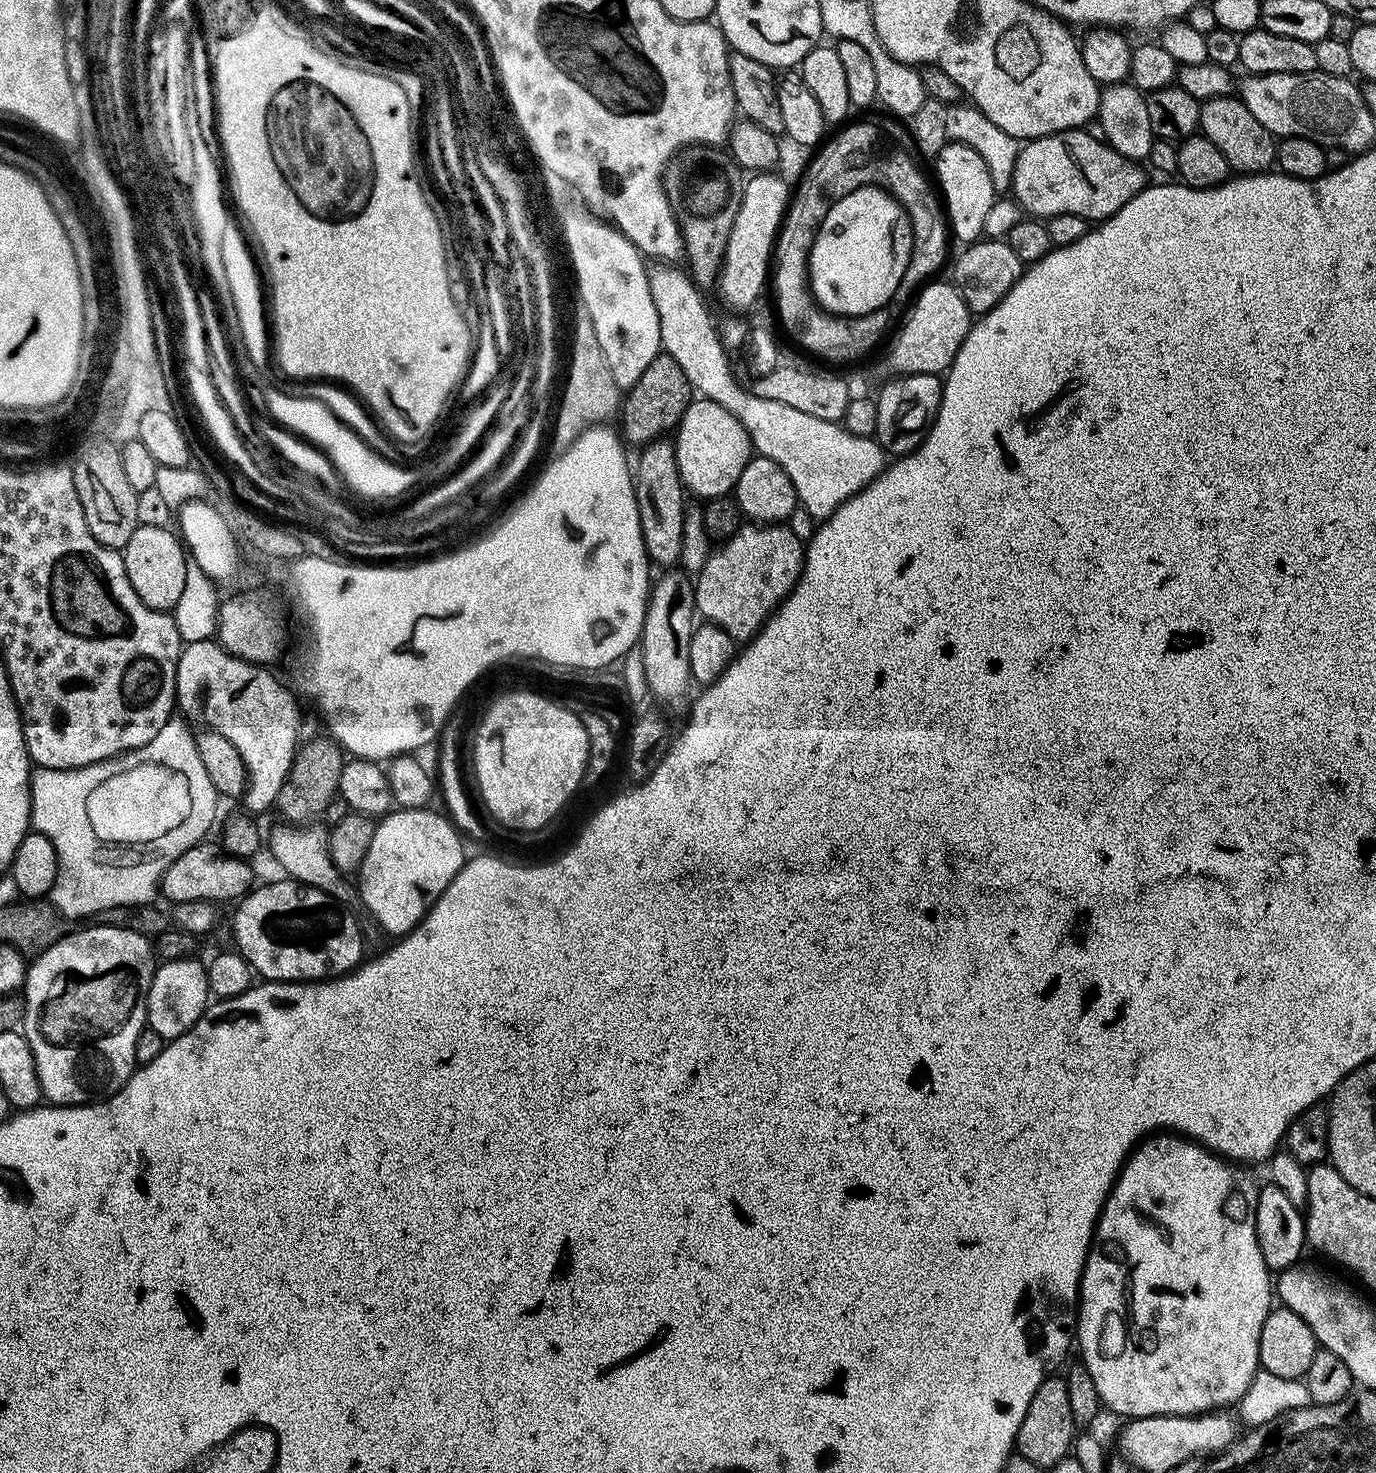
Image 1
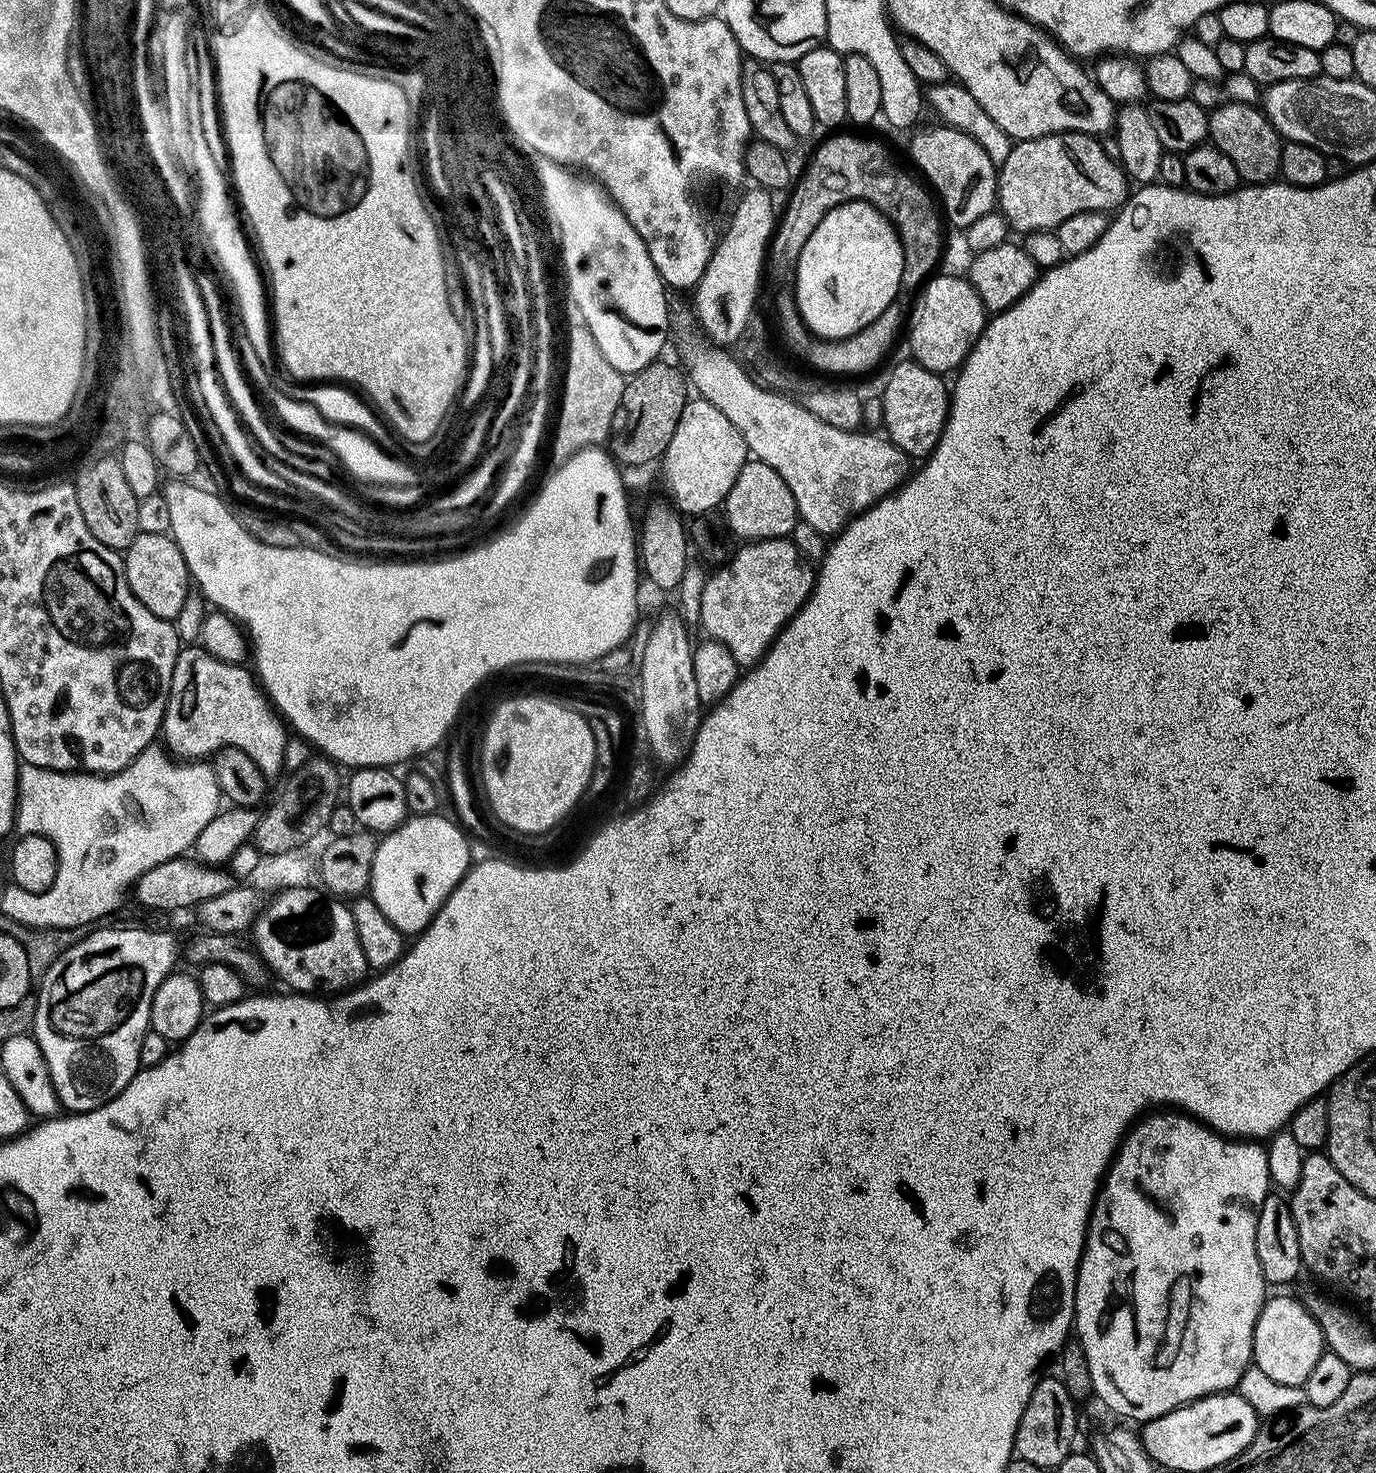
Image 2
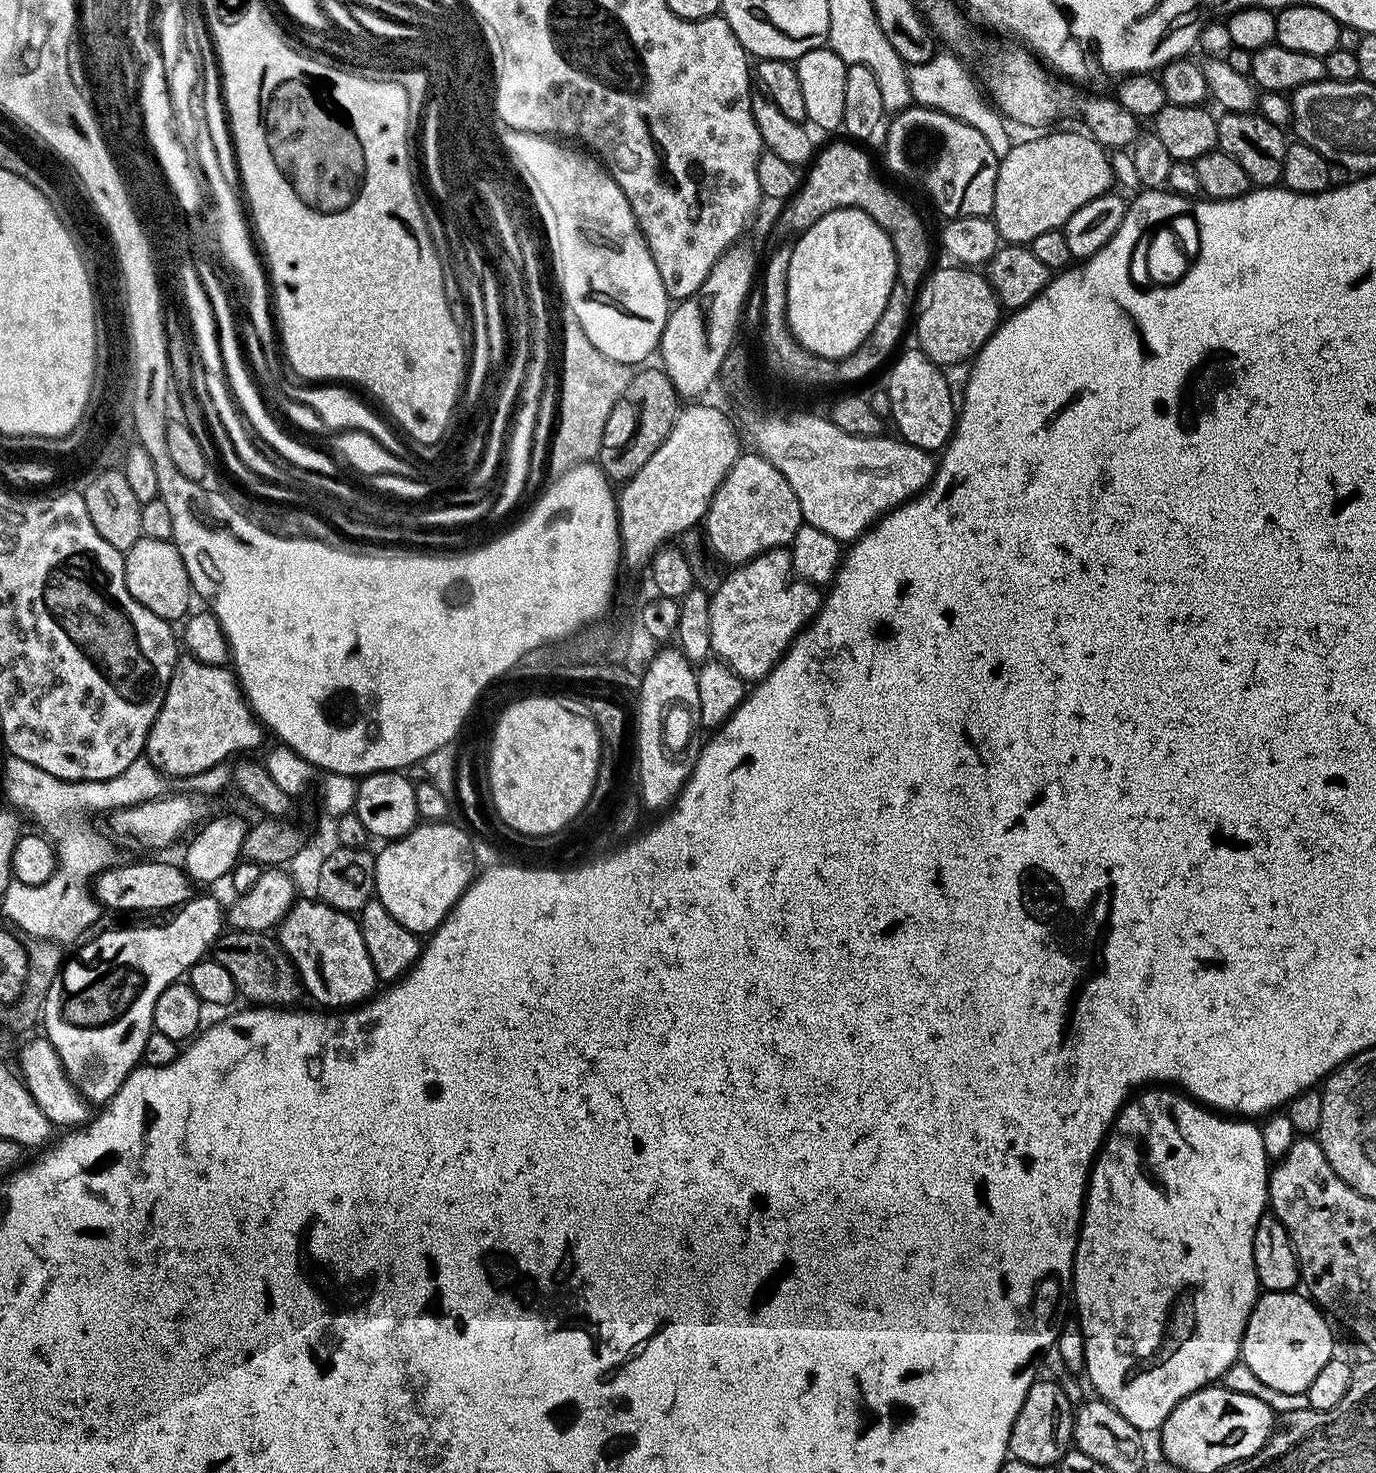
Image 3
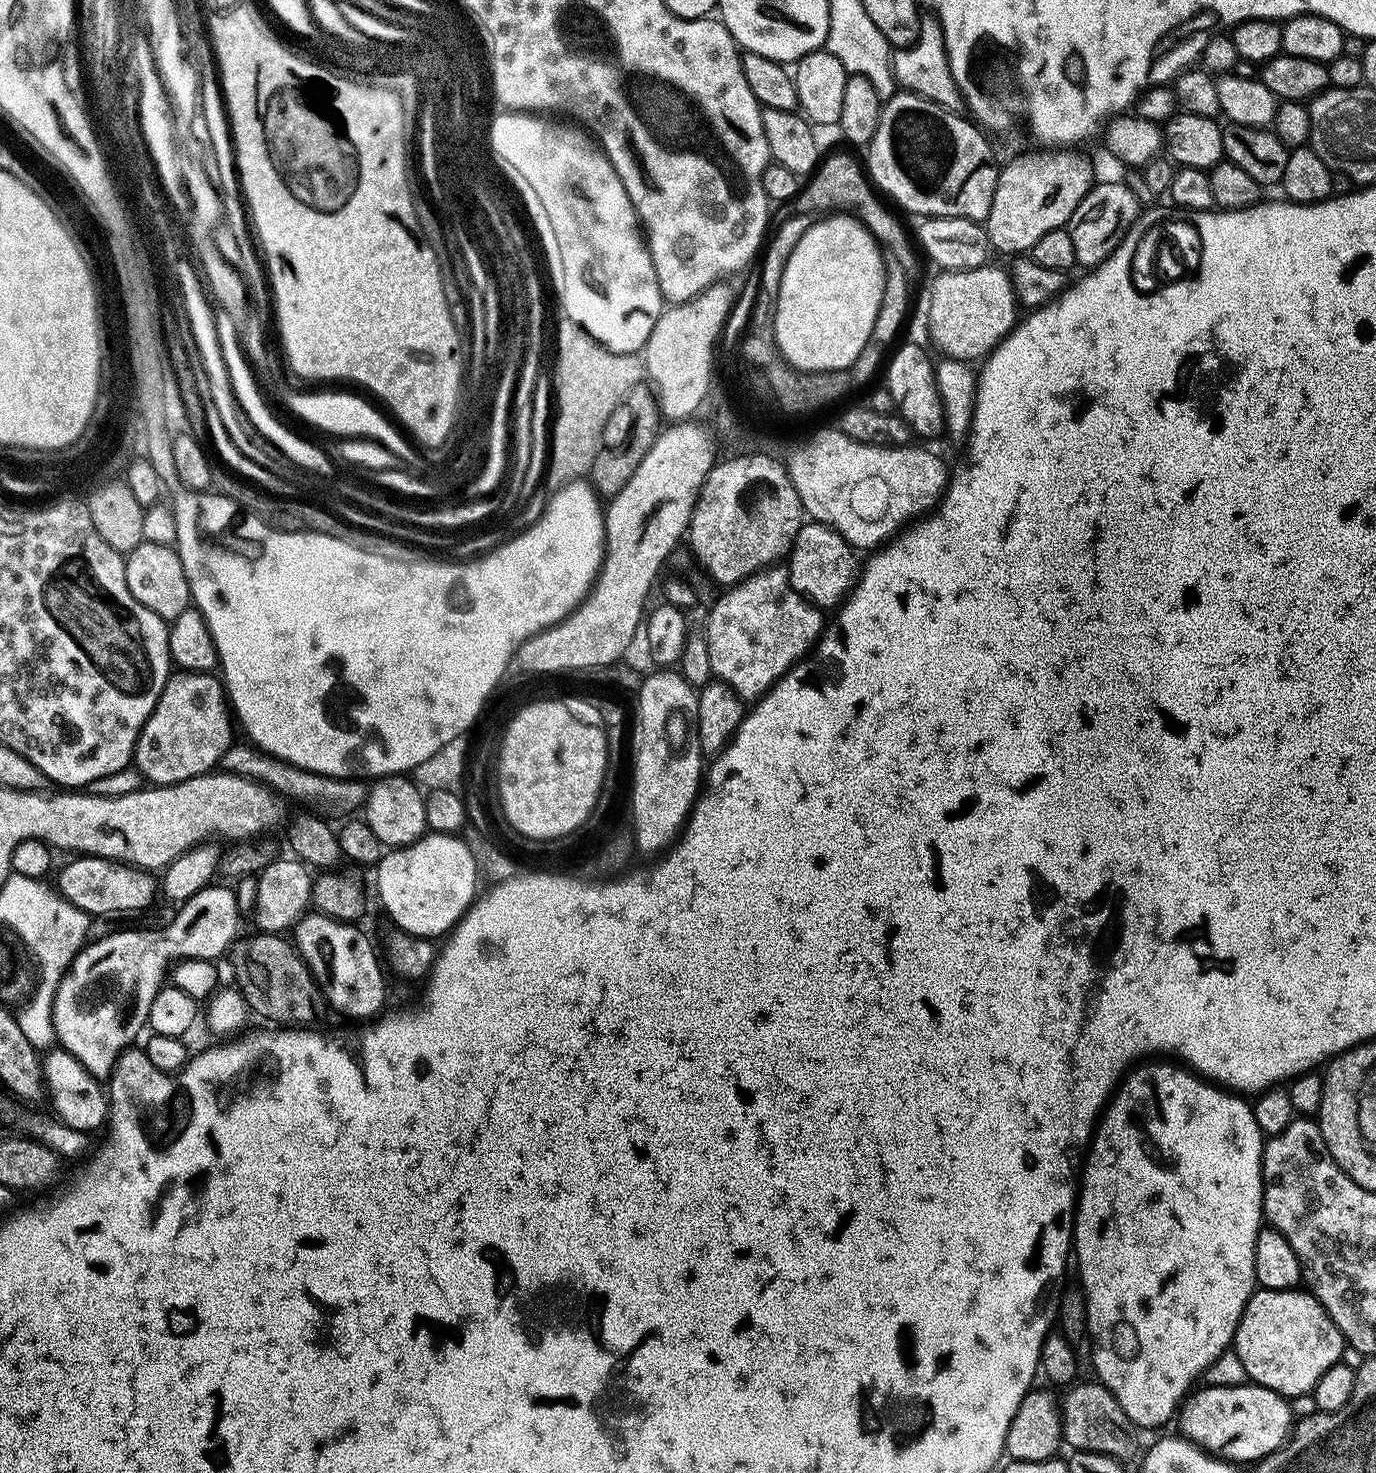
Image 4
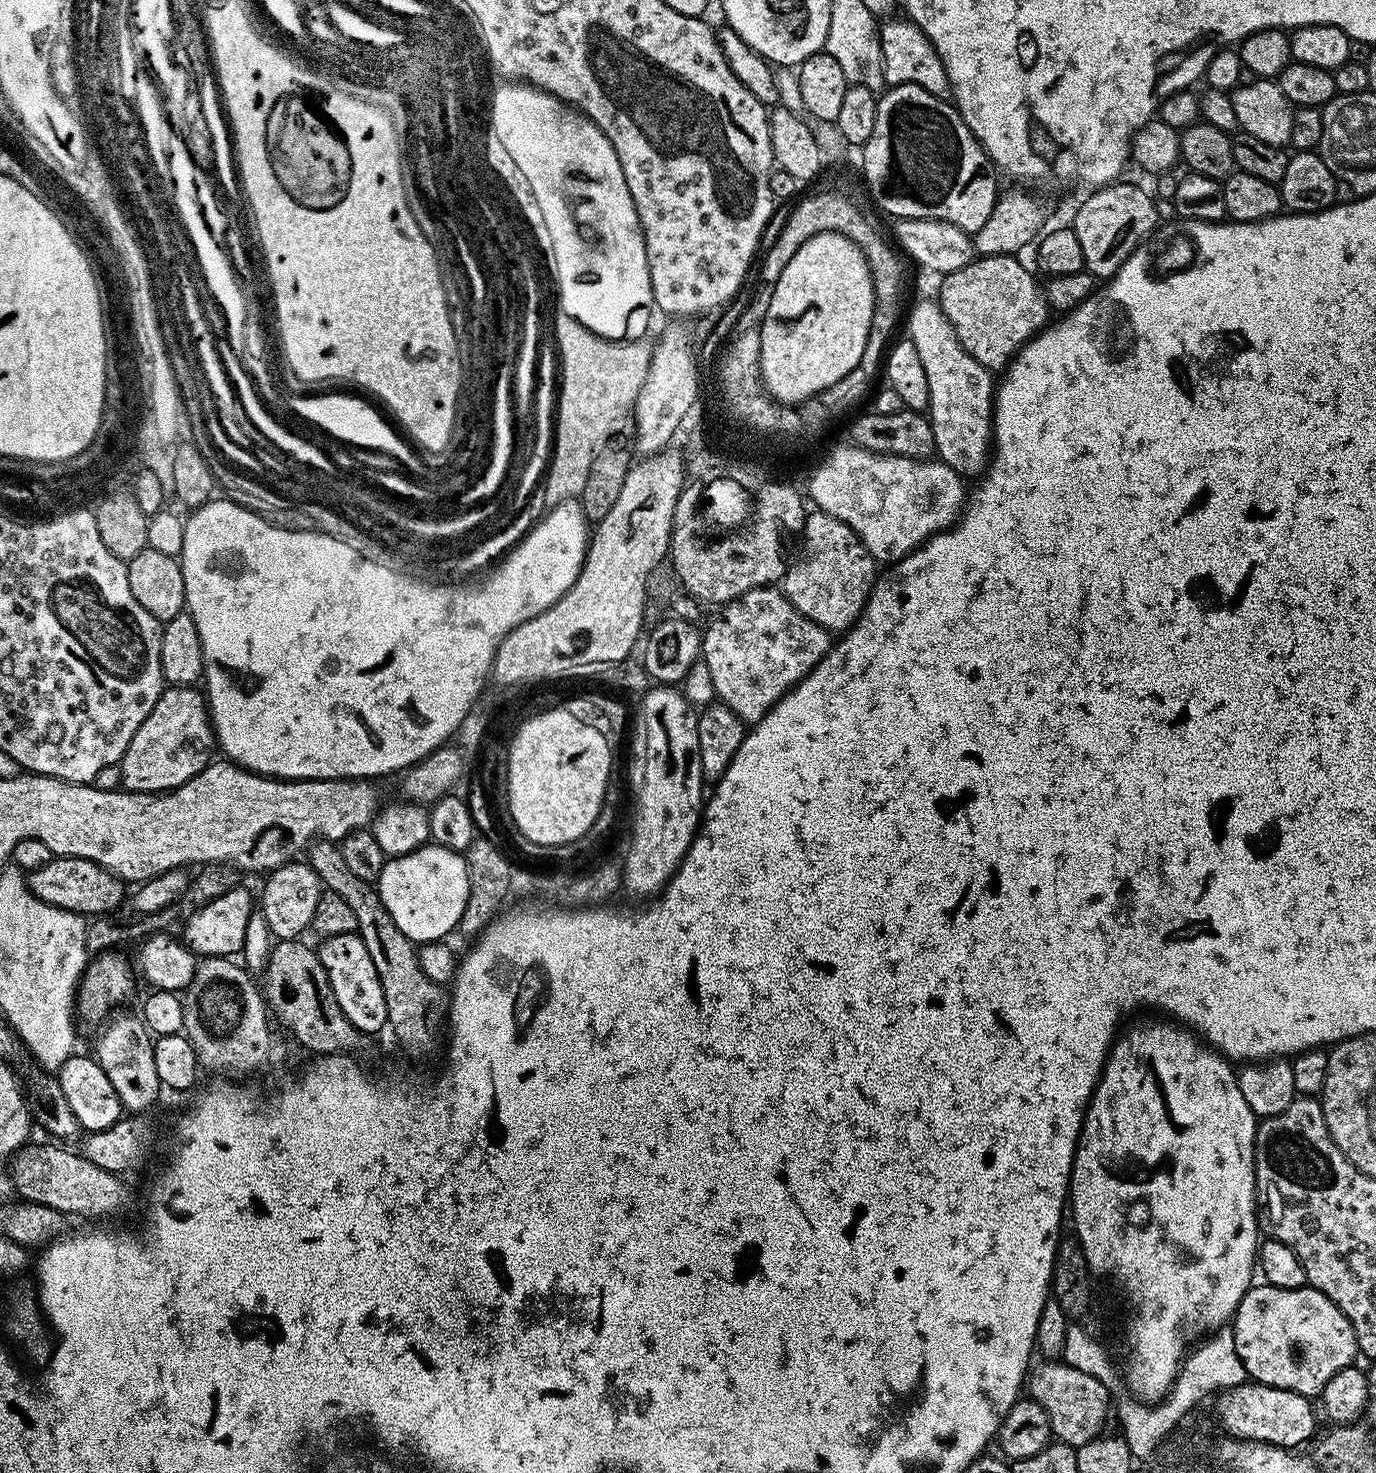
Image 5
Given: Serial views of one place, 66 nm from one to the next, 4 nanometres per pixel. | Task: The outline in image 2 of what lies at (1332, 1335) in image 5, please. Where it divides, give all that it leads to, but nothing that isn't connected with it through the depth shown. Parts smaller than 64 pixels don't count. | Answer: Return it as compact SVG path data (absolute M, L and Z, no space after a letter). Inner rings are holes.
M1292 1296L1265 1299L1262 1310L1258 1314L1258 1322L1254 1326L1252 1364L1258 1370L1262 1370L1266 1378L1282 1386L1301 1387L1306 1382L1306 1378L1310 1378L1310 1370L1314 1370L1314 1362L1318 1362L1318 1358L1325 1350L1320 1324L1307 1307L1303 1308Z

